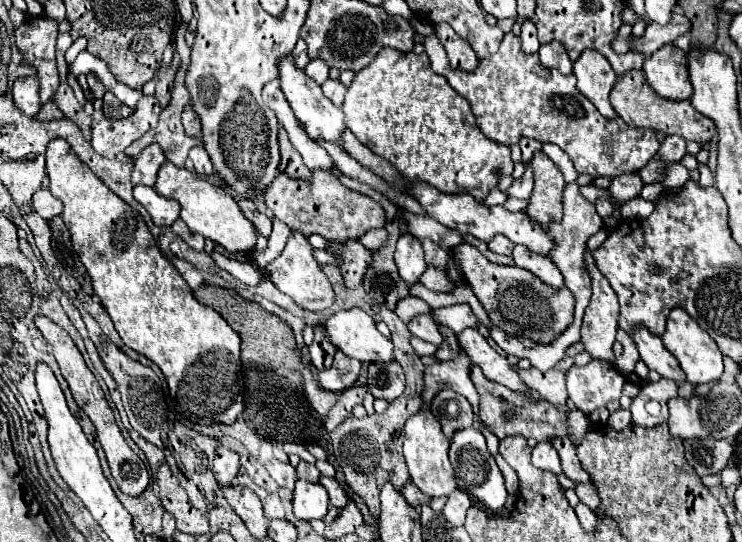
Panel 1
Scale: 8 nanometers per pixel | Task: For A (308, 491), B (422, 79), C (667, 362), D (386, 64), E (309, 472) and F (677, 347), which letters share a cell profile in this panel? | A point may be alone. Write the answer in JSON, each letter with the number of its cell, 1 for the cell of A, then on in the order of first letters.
{"A":1,"B":2,"C":3,"D":2,"E":4,"F":5}

